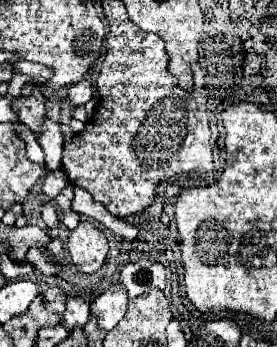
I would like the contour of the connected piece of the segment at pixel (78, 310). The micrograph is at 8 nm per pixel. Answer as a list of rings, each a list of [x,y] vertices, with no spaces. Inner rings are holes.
[[[68,297],[68,307],[64,311],[64,327],[74,331],[76,327],[84,327],[90,319],[90,307],[80,297]]]

